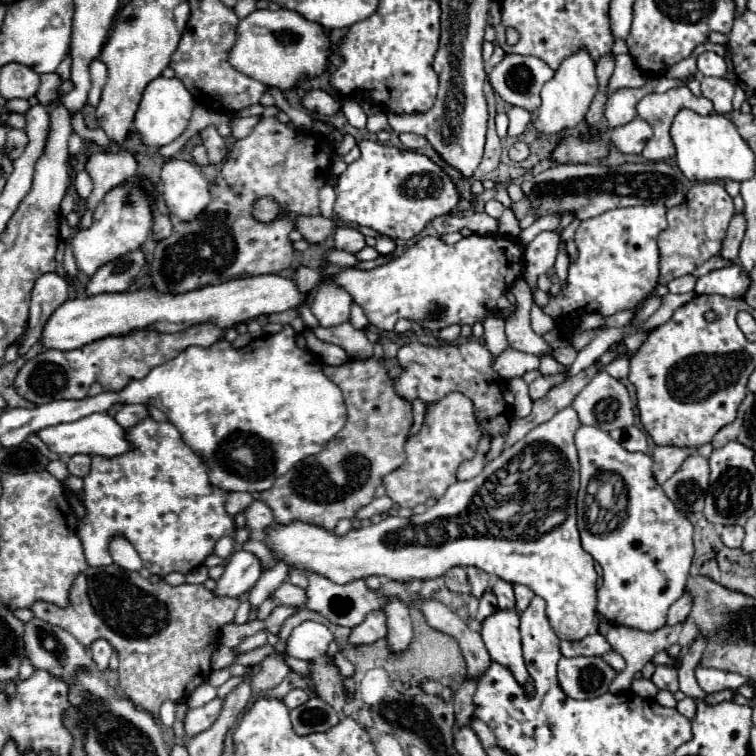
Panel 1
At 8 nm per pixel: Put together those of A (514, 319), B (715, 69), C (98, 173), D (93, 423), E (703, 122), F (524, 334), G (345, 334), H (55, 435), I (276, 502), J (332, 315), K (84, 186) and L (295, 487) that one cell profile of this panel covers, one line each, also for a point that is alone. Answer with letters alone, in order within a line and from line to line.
A F
B
C
D H
E
G
I L
J
K

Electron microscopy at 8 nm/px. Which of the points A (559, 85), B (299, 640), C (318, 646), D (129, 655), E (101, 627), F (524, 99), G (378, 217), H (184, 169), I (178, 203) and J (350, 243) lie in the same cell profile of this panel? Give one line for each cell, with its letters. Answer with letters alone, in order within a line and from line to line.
A
B C
D E
F
G
H I
J

